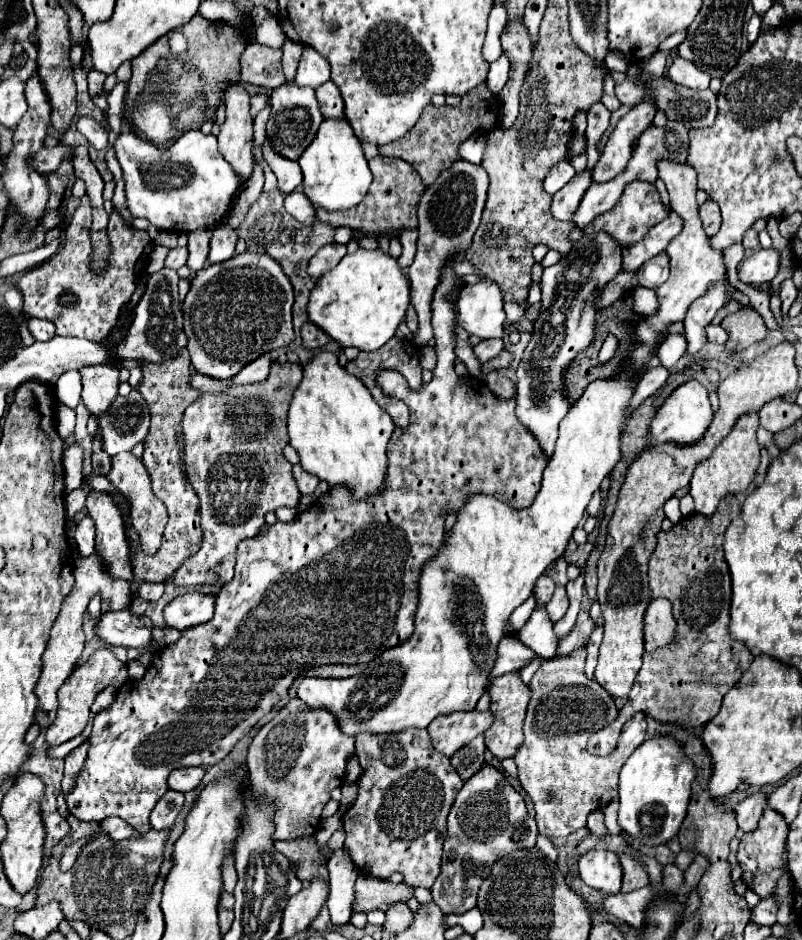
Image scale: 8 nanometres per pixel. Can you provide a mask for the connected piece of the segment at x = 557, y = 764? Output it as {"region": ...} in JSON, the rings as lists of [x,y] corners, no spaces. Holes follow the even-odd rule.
{"region":[[[577,648],[567,656],[555,656],[551,660],[545,660],[541,664],[541,668],[535,672],[535,676],[531,678],[531,682],[527,684],[531,690],[531,698],[527,704],[527,716],[525,716],[525,724],[523,724],[525,742],[523,742],[523,748],[515,754],[515,762],[519,768],[519,782],[533,800],[537,828],[541,834],[545,834],[549,838],[573,834],[575,830],[585,826],[589,812],[605,808],[611,802],[611,798],[617,794],[617,782],[619,782],[619,772],[621,772],[623,764],[635,752],[635,748],[639,748],[645,742],[647,716],[641,712],[641,714],[635,714],[623,726],[619,744],[611,756],[599,758],[599,756],[591,756],[589,752],[585,752],[585,744],[587,744],[589,736],[593,732],[601,730],[605,724],[613,722],[619,712],[613,698],[595,680],[587,680],[585,672],[583,672],[585,654],[587,654],[585,648]],[[547,792],[553,792],[555,798],[547,800]]]}

